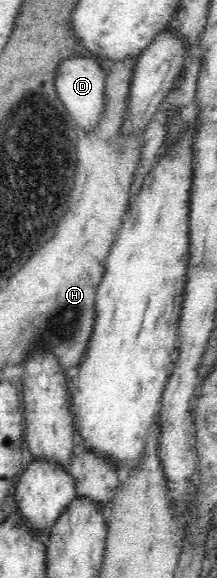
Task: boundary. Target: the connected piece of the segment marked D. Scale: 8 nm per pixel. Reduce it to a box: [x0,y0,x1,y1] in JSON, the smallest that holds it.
[54,54,105,134]

